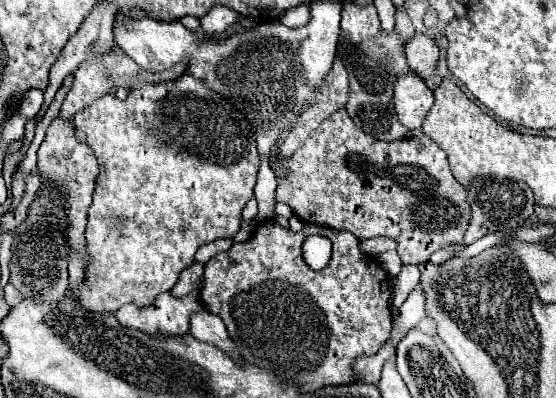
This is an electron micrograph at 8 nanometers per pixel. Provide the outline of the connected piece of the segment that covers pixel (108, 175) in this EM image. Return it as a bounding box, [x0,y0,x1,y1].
[72,73,260,313]

